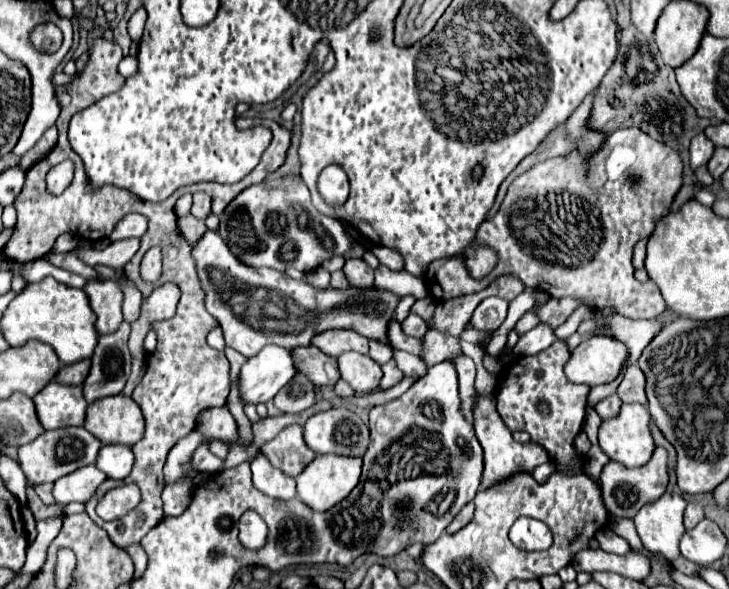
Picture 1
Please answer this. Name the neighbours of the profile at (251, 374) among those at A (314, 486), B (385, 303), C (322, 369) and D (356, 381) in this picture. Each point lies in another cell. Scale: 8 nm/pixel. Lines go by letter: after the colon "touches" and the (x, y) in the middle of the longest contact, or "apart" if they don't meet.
A: apart
B: touches (269, 345)
C: touches (293, 360)
D: apart

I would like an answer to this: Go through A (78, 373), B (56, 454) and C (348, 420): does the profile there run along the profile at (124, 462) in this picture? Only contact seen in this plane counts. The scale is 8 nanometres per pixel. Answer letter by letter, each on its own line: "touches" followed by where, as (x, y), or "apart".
A: apart
B: touches (97, 454)
C: apart

